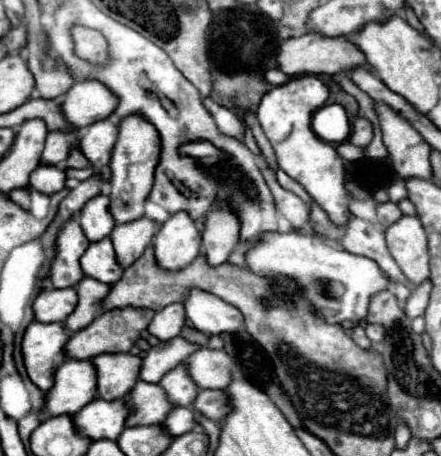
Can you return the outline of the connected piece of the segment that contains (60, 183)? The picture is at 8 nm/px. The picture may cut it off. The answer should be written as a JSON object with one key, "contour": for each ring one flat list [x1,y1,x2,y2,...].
{"contour":[[38,165,36,171,30,175,30,185,28,189,44,193,44,195,54,195,64,189,64,171,52,165]]}

